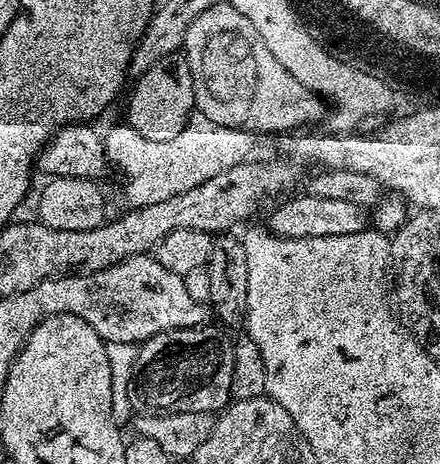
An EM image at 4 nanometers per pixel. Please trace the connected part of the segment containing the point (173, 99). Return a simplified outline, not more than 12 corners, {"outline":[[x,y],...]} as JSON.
{"outline":[[173,53],[136,77],[126,125],[173,140],[195,110],[185,58]]}

